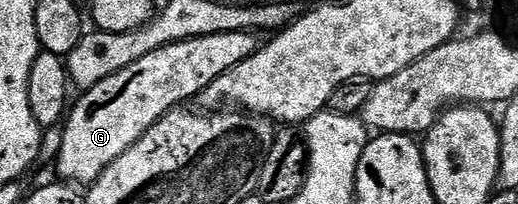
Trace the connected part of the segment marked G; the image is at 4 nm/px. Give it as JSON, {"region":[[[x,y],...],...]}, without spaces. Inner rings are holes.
{"region":[[[252,31],[185,39],[164,45],[148,53],[148,57],[132,61],[128,69],[104,77],[100,85],[85,92],[82,100],[69,108],[64,120],[64,145],[60,145],[56,160],[56,168],[62,174],[59,176],[78,185],[95,183],[100,173],[104,173],[116,157],[136,145],[136,141],[140,141],[156,121],[163,119],[169,111],[189,104],[186,103],[189,99],[197,100],[202,91],[216,81],[216,77],[252,57],[259,46],[259,36]]]}

